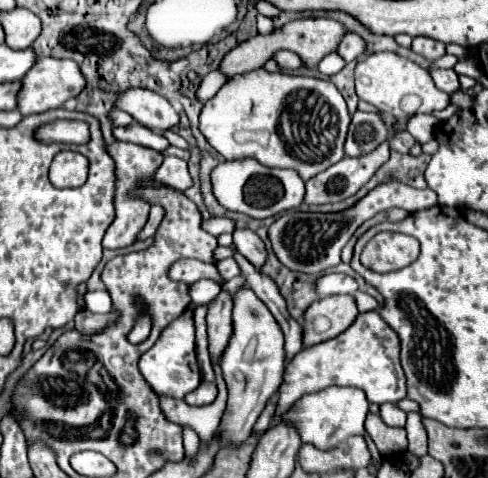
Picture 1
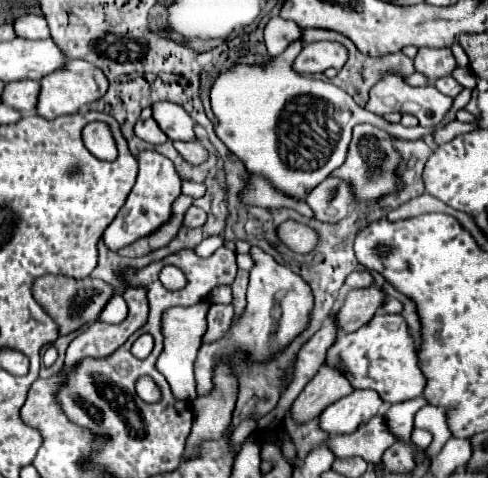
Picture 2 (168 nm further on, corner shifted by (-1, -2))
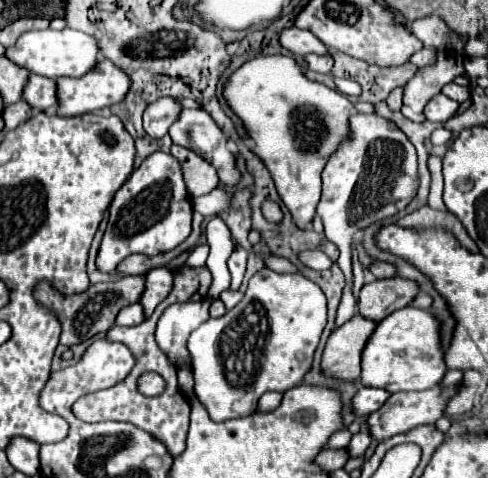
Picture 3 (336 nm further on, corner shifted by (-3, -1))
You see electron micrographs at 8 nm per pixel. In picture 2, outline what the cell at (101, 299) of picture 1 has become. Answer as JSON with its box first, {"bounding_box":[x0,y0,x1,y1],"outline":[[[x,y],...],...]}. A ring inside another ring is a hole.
{"bounding_box":[101,296,127,324],"outline":[[[113,296],[109,300],[109,304],[103,308],[101,312],[101,322],[107,322],[107,324],[117,324],[117,322],[123,322],[127,318],[127,302],[123,300],[123,296]]]}

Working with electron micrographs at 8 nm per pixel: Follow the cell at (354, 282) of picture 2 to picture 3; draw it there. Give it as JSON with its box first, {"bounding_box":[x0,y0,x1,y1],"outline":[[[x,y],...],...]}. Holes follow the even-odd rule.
{"bounding_box":[369,261,395,279],"outline":[[[377,261],[375,265],[369,265],[369,273],[371,273],[375,279],[387,279],[387,277],[393,277],[393,275],[395,275],[395,267],[389,265],[389,263]]]}

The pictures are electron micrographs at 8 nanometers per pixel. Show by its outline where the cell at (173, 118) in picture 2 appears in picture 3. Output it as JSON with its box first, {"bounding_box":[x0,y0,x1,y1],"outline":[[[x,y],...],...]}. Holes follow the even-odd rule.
{"bounding_box":[169,109,239,185],"outline":[[[181,109],[179,121],[175,121],[169,129],[169,137],[173,139],[173,143],[177,143],[181,147],[187,147],[187,149],[195,151],[197,155],[201,155],[203,159],[211,161],[217,167],[217,173],[219,173],[223,183],[237,185],[239,171],[235,167],[235,153],[231,151],[229,141],[223,135],[223,131],[217,127],[217,123],[211,119],[211,115],[207,111],[203,111],[203,109]]]}

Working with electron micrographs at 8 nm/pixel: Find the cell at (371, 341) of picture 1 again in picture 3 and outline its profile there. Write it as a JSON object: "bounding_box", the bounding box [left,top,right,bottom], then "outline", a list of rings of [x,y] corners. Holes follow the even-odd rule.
{"bounding_box":[361,307,443,393],"outline":[[[403,307],[377,323],[361,351],[361,385],[381,387],[389,393],[425,391],[443,379],[443,351],[439,347],[439,323],[423,309]]]}

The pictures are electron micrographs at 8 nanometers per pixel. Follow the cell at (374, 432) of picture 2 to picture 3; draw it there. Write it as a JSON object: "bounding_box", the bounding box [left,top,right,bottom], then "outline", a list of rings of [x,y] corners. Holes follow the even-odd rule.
{"bounding_box":[367,387,457,443],"outline":[[[435,387],[435,389],[427,389],[423,393],[395,393],[395,395],[391,395],[385,401],[385,405],[379,411],[371,413],[369,419],[367,419],[367,429],[369,429],[371,439],[381,443],[387,437],[393,437],[393,435],[399,435],[399,433],[407,433],[407,431],[411,431],[411,429],[415,429],[419,425],[435,423],[439,417],[443,417],[445,403],[455,391],[457,391],[457,387],[447,389],[447,391],[441,391],[439,387]]]}

